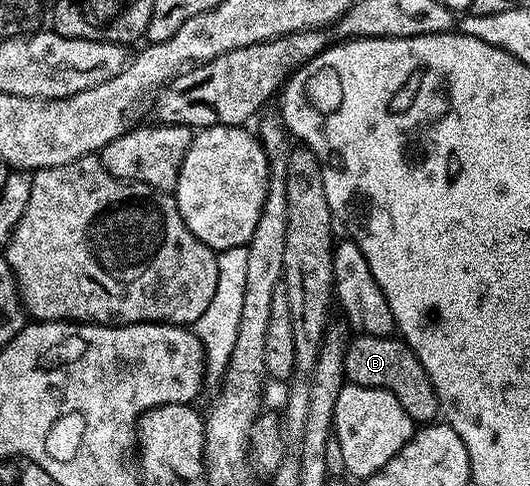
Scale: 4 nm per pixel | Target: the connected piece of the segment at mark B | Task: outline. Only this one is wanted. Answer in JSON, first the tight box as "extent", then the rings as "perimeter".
{"extent":[344,334,439,422],"perimeter":[[[358,334],[354,341],[346,344],[344,354],[344,370],[347,381],[351,384],[383,388],[391,392],[408,410],[415,422],[434,422],[439,419],[438,395],[424,370],[424,366],[416,358],[416,354],[408,347],[405,340],[389,336],[367,336]]]}

